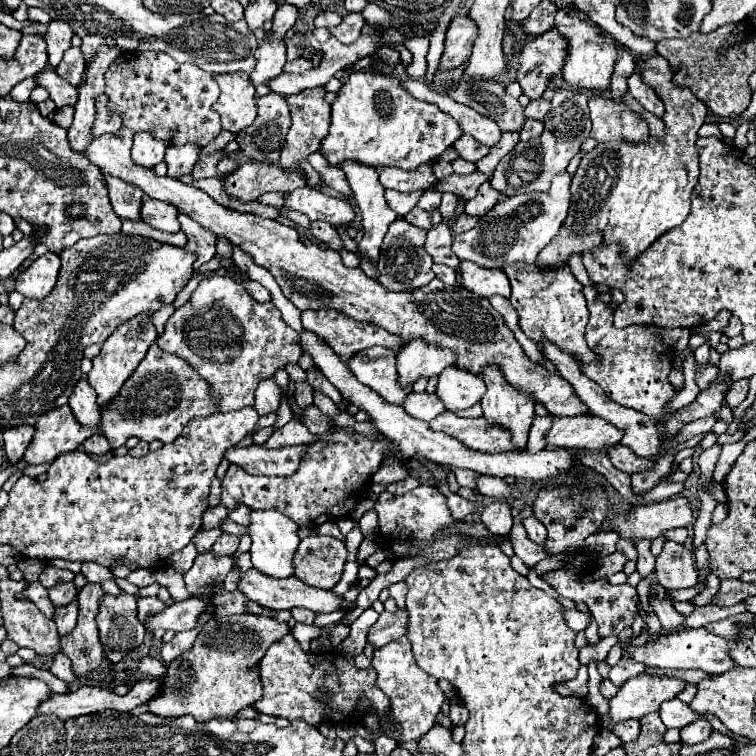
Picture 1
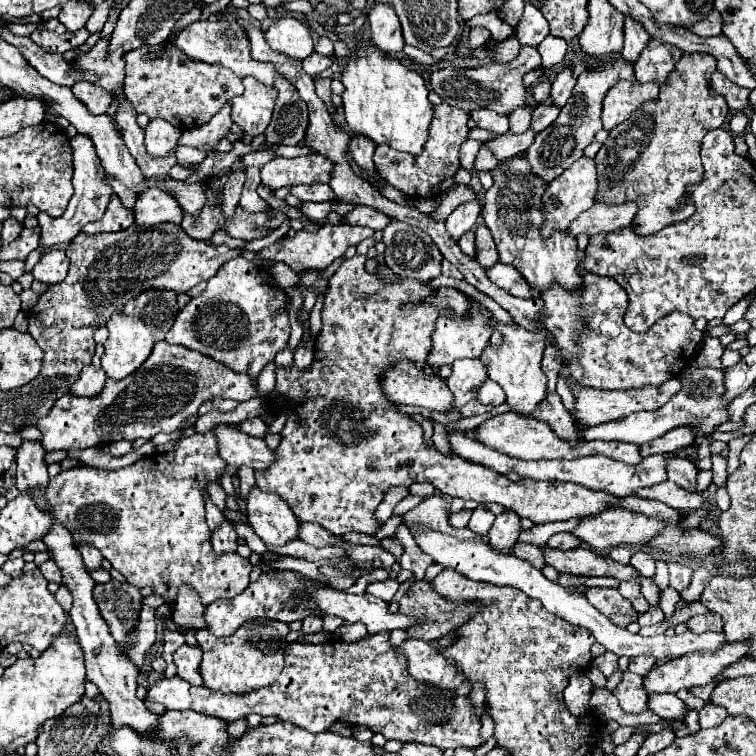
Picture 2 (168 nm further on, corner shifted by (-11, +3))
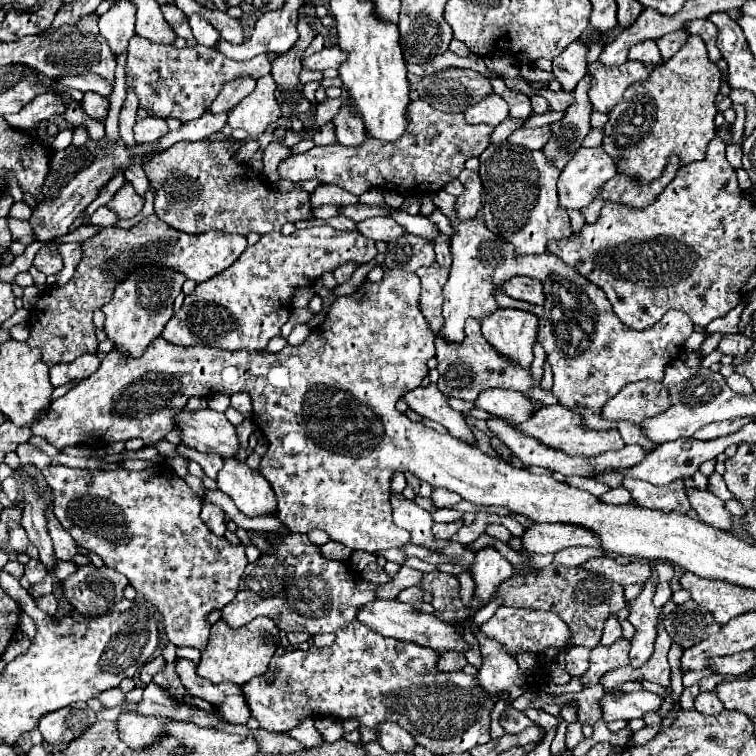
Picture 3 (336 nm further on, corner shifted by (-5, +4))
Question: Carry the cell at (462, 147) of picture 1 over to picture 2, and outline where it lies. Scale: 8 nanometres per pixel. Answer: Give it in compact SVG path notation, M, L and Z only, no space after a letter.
M531 128L523 134L503 134L499 138L495 138L493 142L485 142L497 156L497 160L505 160L517 154L525 154L527 148L533 144L535 140L535 132L531 132Z

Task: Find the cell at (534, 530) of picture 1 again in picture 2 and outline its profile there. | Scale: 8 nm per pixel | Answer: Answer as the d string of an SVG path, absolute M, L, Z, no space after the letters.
M559 532L559 534L549 538L547 546L557 548L557 550L571 550L571 548L579 548L581 542L573 534L569 534L569 532Z

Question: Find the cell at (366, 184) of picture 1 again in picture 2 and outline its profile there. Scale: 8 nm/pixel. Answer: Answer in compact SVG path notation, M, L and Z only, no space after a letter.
M353 136L349 142L349 152L353 154L355 162L363 168L363 170L373 170L373 152L375 152L375 144L371 144L371 140L367 140L365 136Z

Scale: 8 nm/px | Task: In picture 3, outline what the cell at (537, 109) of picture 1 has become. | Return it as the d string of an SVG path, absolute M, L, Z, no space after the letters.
M575 41L559 57L553 59L553 75L561 83L563 91L571 93L575 83L585 77L587 73L585 55L587 55L587 45L581 41Z

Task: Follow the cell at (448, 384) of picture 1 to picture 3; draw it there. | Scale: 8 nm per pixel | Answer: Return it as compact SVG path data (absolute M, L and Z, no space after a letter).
M485 389L475 399L475 405L493 415L499 415L501 419L517 423L525 421L527 415L533 415L533 405L529 399L513 389Z

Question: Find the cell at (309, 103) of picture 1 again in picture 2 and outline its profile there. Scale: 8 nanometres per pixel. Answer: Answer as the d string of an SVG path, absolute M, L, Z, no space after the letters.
M331 78L317 80L317 82L315 82L315 88L317 88L317 96L327 104L327 108L329 108L331 112L335 112L333 104L331 104Z

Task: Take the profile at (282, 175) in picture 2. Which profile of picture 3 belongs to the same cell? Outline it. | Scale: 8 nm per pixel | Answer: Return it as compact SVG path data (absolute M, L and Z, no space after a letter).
M423 99L411 101L409 105L409 127L397 143L385 143L367 137L365 143L357 147L341 147L341 143L313 147L301 155L291 155L279 163L277 173L281 179L307 181L317 179L321 183L335 183L353 195L363 195L371 187L381 187L387 191L399 191L401 195L415 195L417 199L433 197L449 181L457 179L465 169L469 157L479 157L489 145L493 127L489 125L469 125L463 113L443 113L433 109Z

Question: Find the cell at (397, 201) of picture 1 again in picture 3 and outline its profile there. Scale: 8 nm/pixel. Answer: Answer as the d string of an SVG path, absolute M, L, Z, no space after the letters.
M323 125L315 131L313 135L313 141L315 145L331 145L331 143L337 143L337 137L335 137L335 129L331 125Z

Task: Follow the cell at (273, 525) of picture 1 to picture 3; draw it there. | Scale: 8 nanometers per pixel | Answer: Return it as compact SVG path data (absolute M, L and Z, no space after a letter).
M235 459L223 461L225 465L219 471L217 485L235 501L237 509L247 517L275 515L277 499L269 487L269 481L257 471L249 469L245 463L239 463Z

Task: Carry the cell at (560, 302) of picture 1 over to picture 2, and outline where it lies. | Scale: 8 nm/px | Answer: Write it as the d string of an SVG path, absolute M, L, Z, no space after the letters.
M511 158L505 166L495 166L491 170L495 184L485 192L483 220L499 250L499 262L515 266L531 288L545 292L553 282L559 282L567 290L581 286L579 266L583 262L583 252L577 248L577 240L567 236L567 232L551 232L549 238L541 238L543 226L543 202L541 196L547 188L543 178L531 172L527 158Z

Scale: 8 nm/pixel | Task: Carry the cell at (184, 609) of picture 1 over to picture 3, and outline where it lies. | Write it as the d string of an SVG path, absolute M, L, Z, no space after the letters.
M285 535L275 551L279 555L273 555L271 563L269 553L263 553L255 563L247 565L237 597L221 609L221 619L231 629L239 629L263 615L273 619L283 631L305 631L309 635L337 633L355 619L359 605L375 599L373 583L363 581L347 565L321 557L319 547L313 545L307 535Z

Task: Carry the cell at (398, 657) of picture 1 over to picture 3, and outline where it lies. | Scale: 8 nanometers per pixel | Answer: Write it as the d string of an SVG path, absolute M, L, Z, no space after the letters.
M445 651L439 655L437 661L437 671L441 673L453 673L453 671L463 671L463 667L467 665L467 659L463 653L459 651Z

